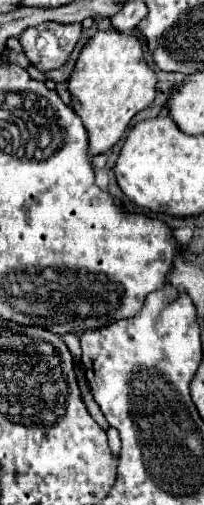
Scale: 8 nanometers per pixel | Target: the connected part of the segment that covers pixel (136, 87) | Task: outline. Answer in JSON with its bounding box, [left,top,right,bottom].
[68,28,156,154]

